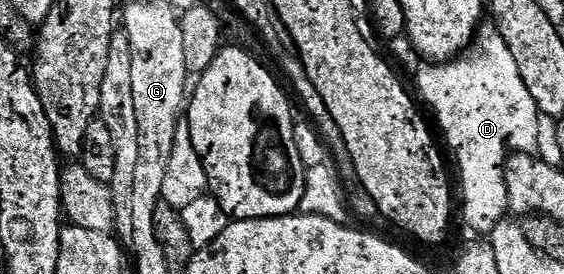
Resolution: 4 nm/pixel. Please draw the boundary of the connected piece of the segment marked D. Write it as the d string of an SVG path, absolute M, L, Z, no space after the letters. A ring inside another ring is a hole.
M503 51L499 53L471 53L468 57L464 55L456 56L454 59L448 59L442 63L424 64L424 69L419 73L419 93L427 100L429 108L435 112L435 117L439 120L439 125L443 128L443 133L447 136L447 141L451 144L451 149L455 152L455 157L459 160L459 181L463 184L463 217L467 220L467 225L471 229L476 229L476 234L487 235L495 228L496 224L508 216L509 213L509 177L505 172L504 165L508 160L509 152L512 154L520 153L534 154L538 150L538 123L541 118L537 103L533 99L533 95L529 95L529 87L525 87L525 79L521 79L521 75L517 71L517 63L511 57L510 53Z

